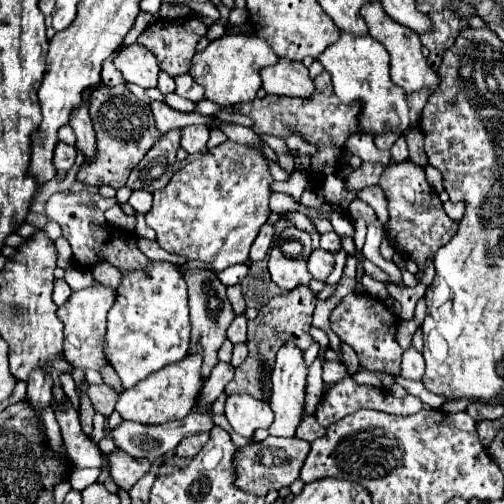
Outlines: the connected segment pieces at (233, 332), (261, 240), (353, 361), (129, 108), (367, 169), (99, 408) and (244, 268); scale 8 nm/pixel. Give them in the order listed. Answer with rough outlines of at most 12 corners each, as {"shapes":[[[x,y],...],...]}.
{"shapes":[[[239,314],[227,330],[227,338],[247,342],[247,316]],[[263,226],[251,246],[251,262],[267,256],[273,226]],[[341,342],[341,356],[349,372],[355,374],[359,368],[353,348]],[[123,84],[89,98],[95,160],[77,182],[121,188],[161,138]],[[365,162],[347,176],[347,188],[375,186],[385,164]],[[107,384],[89,386],[95,412],[105,418],[119,398]],[[247,264],[225,268],[219,280],[225,286],[239,284],[247,276]]]}

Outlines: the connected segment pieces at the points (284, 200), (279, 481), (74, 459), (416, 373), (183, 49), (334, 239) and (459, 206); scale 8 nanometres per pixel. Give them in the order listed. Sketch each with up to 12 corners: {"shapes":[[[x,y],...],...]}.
{"shapes":[[[273,192],[269,200],[271,212],[301,212],[289,194]],[[267,436],[235,452],[235,486],[253,496],[291,486],[309,452]],[[67,402],[57,412],[69,462],[99,468],[97,444],[81,430],[79,414]],[[411,346],[403,354],[401,376],[421,381],[423,354]],[[155,20],[137,42],[175,78],[189,72],[207,26]],[[337,232],[321,234],[321,248],[331,254],[341,250]],[[445,202],[445,212],[455,220],[465,212],[467,202]]]}

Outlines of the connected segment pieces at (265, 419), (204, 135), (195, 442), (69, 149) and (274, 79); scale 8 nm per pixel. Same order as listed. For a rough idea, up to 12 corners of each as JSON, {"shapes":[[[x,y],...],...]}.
{"shapes":[[[247,394],[229,396],[225,416],[233,432],[251,438],[269,428],[267,402]],[[207,126],[181,128],[181,148],[189,154],[205,152]],[[209,432],[187,436],[175,448],[177,456],[195,456],[209,440]],[[55,144],[53,166],[67,172],[75,162],[75,148]],[[281,58],[263,68],[267,94],[307,98],[309,70]]]}

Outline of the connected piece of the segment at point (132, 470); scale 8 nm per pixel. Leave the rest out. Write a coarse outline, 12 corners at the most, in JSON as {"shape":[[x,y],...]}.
{"shape":[[123,450],[107,456],[113,482],[131,486],[149,470],[147,458],[127,456]]}

